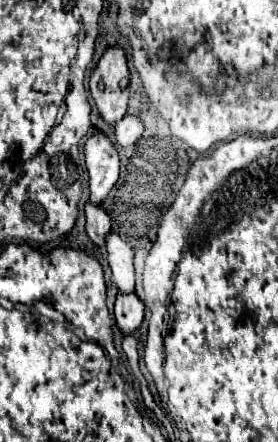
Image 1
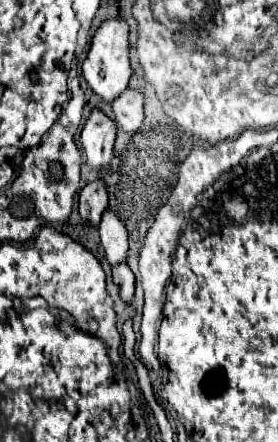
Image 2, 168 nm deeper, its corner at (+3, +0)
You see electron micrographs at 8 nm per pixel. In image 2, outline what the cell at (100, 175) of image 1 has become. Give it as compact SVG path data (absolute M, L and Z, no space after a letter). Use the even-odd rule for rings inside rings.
M93 110L87 118L83 132L81 132L81 146L87 156L87 164L101 172L105 166L109 166L113 158L113 144L115 144L117 128L113 120L109 120L103 112Z

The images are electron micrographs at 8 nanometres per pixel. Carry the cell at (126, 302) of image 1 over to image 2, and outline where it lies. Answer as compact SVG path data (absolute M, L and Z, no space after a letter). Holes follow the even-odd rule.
M121 264L121 266L115 266L113 268L113 282L117 284L119 288L119 296L125 304L131 304L133 302L133 296L135 296L135 276L133 272L129 270L127 264Z

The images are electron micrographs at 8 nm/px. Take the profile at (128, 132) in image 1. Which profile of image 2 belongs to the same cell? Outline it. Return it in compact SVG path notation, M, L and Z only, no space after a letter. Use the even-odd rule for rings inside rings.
M127 88L113 104L115 122L123 132L137 132L143 124L143 94Z

